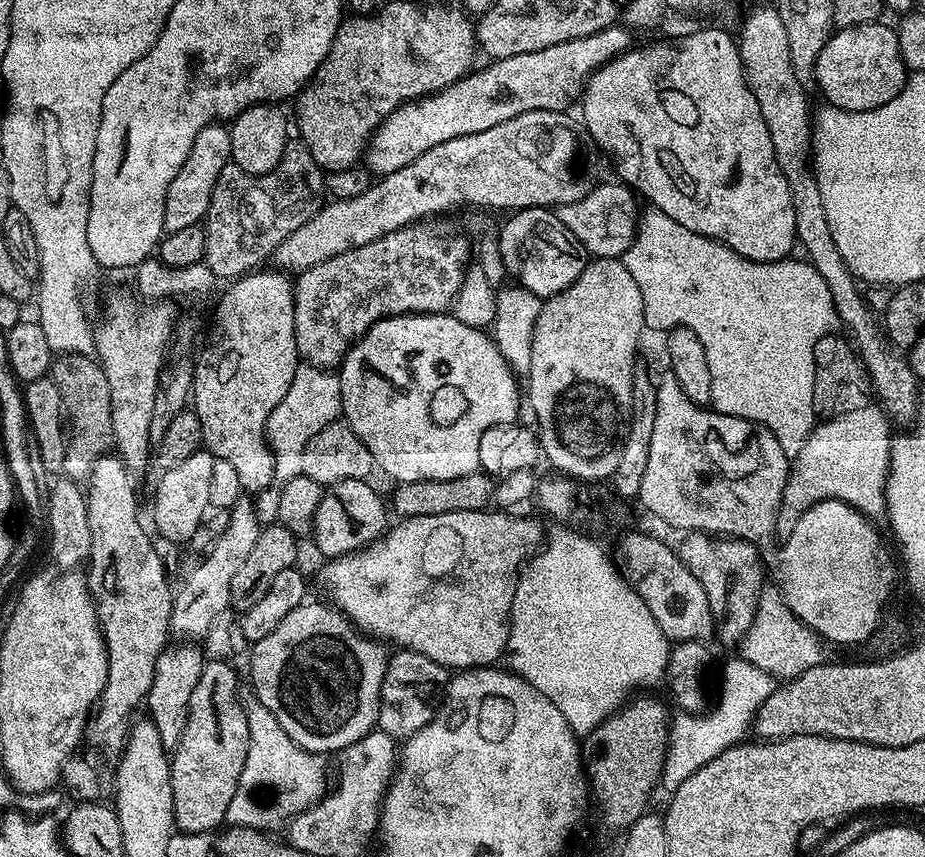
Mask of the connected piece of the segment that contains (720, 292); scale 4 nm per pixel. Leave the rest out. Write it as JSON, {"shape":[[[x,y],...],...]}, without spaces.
{"shape":[[[651,206],[645,209],[639,213],[634,242],[622,257],[642,293],[645,329],[653,328],[660,333],[670,328],[694,330],[710,366],[711,407],[722,414],[766,426],[776,435],[787,456],[796,458],[799,452],[801,455],[818,420],[814,408],[814,344],[838,328],[834,298],[830,298],[822,274],[804,258],[774,262],[747,260],[722,242],[678,226],[662,210]]]}

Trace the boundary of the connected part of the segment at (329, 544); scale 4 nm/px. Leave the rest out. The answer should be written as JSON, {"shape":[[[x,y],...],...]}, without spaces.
{"shape":[[[346,478],[337,484],[327,485],[322,502],[318,502],[318,510],[312,519],[311,537],[316,541],[318,550],[326,558],[345,556],[351,552],[376,543],[390,527],[390,508],[384,500],[371,488],[368,480]]]}

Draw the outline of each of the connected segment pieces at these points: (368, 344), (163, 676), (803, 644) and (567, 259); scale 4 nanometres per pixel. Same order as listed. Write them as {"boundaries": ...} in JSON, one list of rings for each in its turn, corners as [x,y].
{"boundaries":[[[[411,312],[408,316],[387,316],[385,320],[379,320],[377,324],[372,324],[370,328],[364,332],[363,336],[361,336],[344,355],[344,361],[338,366],[338,375],[340,377],[340,411],[343,419],[352,427],[354,434],[358,434],[358,438],[366,446],[366,450],[370,450],[375,467],[379,469],[379,471],[381,468],[390,479],[396,480],[395,482],[399,482],[400,484],[405,484],[406,482],[422,482],[423,480],[462,478],[462,474],[470,474],[471,472],[477,471],[480,467],[480,463],[478,462],[478,442],[482,442],[482,434],[486,434],[486,430],[490,430],[490,426],[513,423],[513,421],[517,419],[516,411],[519,410],[520,404],[522,408],[522,388],[521,385],[520,388],[516,385],[516,380],[518,380],[517,373],[513,372],[512,367],[506,362],[506,358],[502,358],[502,354],[498,350],[498,346],[491,335],[489,335],[487,331],[479,328],[471,328],[466,325],[466,323],[460,322],[453,314],[445,314],[442,312]]],[[[172,642],[162,650],[156,667],[156,677],[146,701],[147,715],[158,726],[158,735],[162,738],[162,746],[174,750],[182,738],[182,730],[186,730],[186,718],[190,710],[190,698],[194,694],[194,686],[202,678],[202,670],[206,663],[206,655],[196,642]]],[[[776,586],[765,587],[760,593],[756,617],[738,645],[738,652],[746,661],[784,680],[795,679],[806,670],[825,663],[825,641],[787,607]]],[[[521,208],[513,211],[509,216],[512,217],[505,222],[504,229],[499,229],[498,232],[502,261],[505,263],[507,275],[512,280],[516,279],[513,281],[519,287],[530,290],[530,294],[541,298],[547,298],[566,290],[566,286],[573,284],[578,274],[582,274],[586,263],[586,253],[578,241],[572,237],[570,230],[566,230],[566,226],[558,222],[555,211],[546,208]]]]}

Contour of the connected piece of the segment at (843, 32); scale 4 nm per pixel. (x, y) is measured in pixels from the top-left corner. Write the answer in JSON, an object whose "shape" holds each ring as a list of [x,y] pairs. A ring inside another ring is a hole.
{"shape":[[[873,22],[833,31],[822,54],[818,54],[814,84],[820,87],[833,108],[861,112],[886,106],[902,90],[906,69],[898,46],[895,27]]]}

